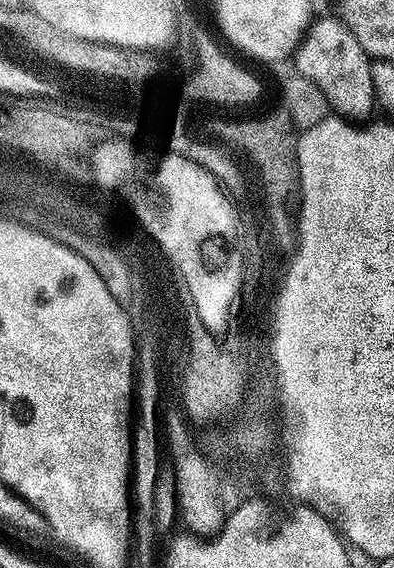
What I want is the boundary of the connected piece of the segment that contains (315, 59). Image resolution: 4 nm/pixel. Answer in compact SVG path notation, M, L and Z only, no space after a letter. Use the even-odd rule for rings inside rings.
M314 19L293 54L294 60L294 71L317 85L340 117L365 120L375 110L371 58L342 19Z

